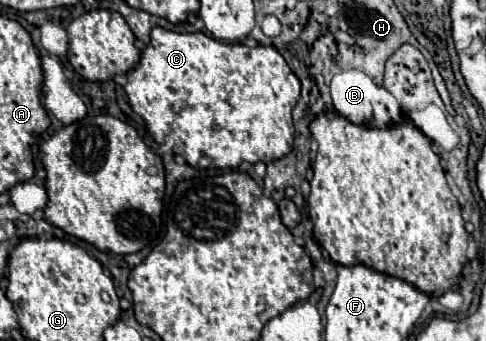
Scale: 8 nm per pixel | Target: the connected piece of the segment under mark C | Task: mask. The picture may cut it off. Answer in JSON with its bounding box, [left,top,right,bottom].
[124,27,300,169]

